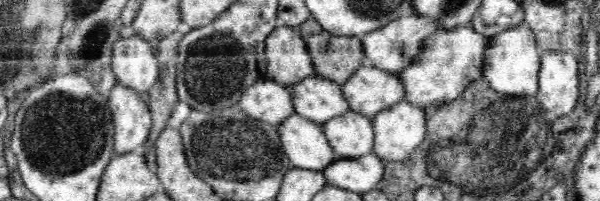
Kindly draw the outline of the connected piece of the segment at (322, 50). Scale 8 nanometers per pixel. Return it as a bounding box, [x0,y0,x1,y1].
[299,18,365,85]

